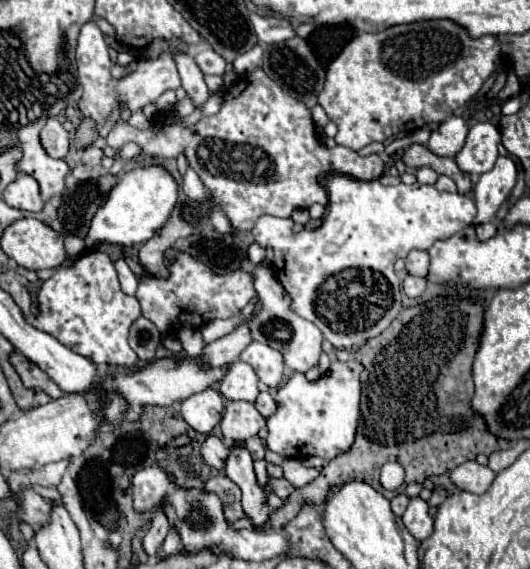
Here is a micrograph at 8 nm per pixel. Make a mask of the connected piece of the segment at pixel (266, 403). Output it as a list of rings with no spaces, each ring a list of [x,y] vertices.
[[[261,392],[259,398],[257,398],[257,402],[255,402],[255,408],[257,408],[265,418],[269,418],[269,416],[277,410],[277,404],[275,404],[275,400],[273,400],[273,396],[271,396],[269,392]]]

